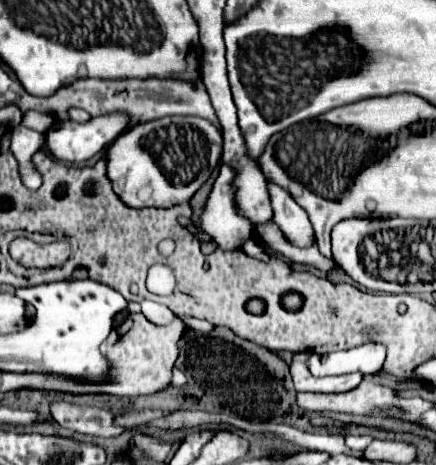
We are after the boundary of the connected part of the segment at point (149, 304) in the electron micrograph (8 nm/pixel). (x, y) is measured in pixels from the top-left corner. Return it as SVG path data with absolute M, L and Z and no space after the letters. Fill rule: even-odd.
M143 301L141 311L155 325L167 325L175 319L175 315L169 311L169 307L165 307L161 303L155 303L155 301Z

